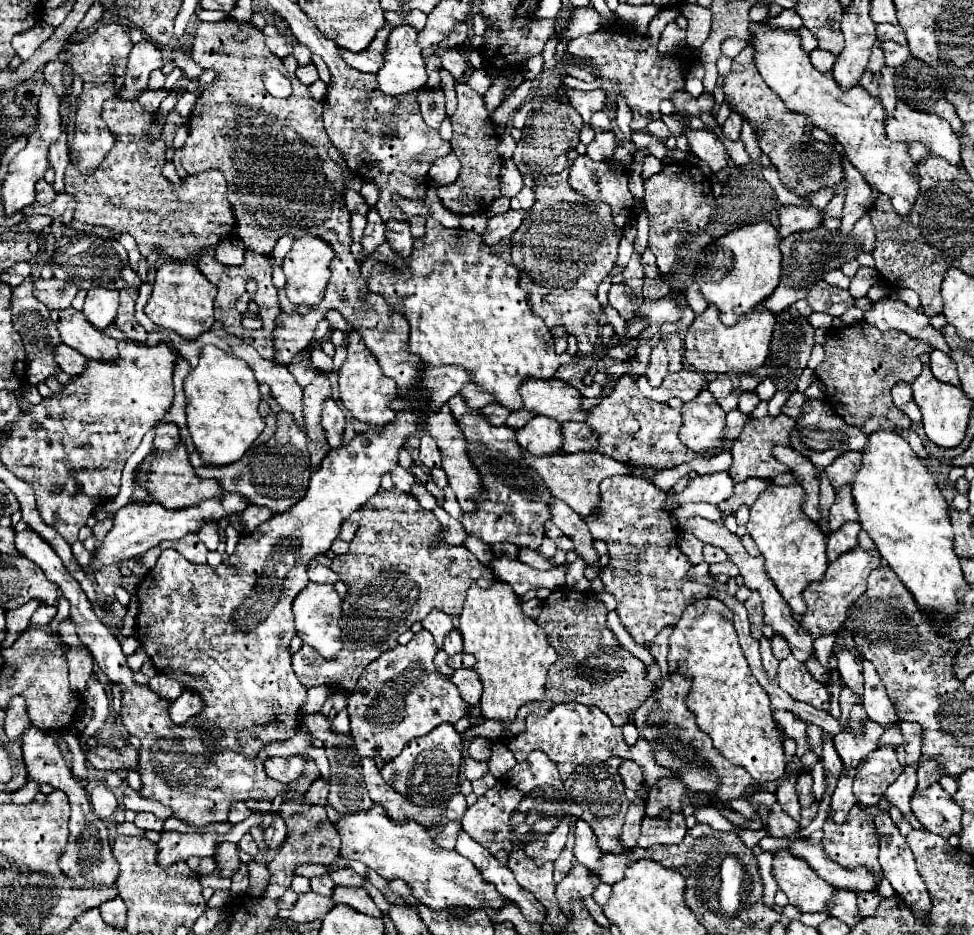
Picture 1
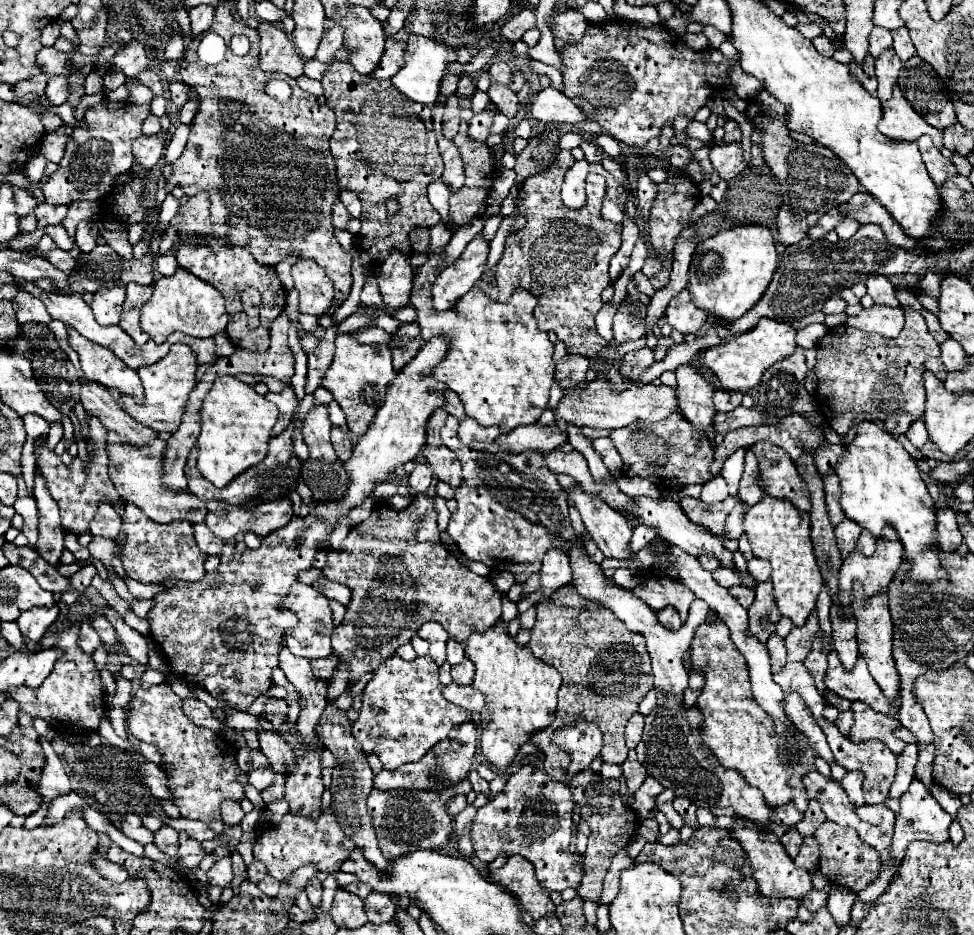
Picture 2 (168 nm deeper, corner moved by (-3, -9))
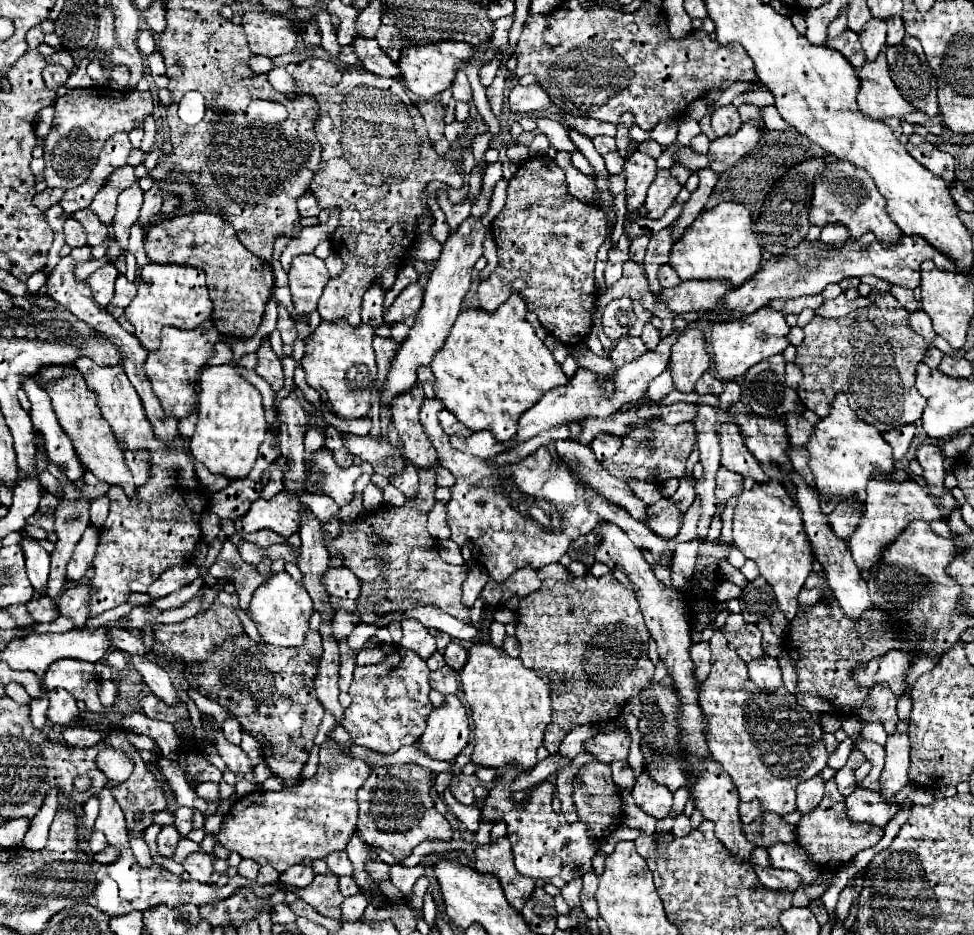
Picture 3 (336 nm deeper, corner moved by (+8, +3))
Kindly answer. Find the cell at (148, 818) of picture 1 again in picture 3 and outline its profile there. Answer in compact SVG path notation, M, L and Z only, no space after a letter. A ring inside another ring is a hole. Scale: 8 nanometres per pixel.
M163 826L157 836L157 846L161 856L171 856L175 852L175 846L181 836L177 836L177 830L173 826Z

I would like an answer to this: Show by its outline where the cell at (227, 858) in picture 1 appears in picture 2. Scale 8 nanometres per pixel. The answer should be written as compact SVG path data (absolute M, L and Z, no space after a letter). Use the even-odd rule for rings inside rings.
M230 856L218 858L216 864L206 872L206 876L208 876L208 884L216 884L220 888L226 888L232 882L232 878L234 878Z

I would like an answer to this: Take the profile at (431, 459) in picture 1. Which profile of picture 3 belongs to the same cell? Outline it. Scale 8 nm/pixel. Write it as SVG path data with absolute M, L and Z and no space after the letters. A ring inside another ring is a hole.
M411 462L405 464L405 468L399 474L391 476L391 484L395 484L407 498L413 498L417 494L417 480L419 480L419 468Z

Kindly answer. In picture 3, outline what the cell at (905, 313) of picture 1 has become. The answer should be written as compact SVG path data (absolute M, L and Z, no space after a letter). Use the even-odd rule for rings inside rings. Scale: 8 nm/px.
M839 296L839 298L835 298L835 300L825 300L817 310L815 310L815 314L819 314L819 316L825 316L825 318L839 318L839 316L847 316L851 310L855 310L855 308L861 308L861 306L869 306L871 302L867 300L867 298L863 298L863 296L859 296L859 298L855 298L855 300L845 300L845 296Z

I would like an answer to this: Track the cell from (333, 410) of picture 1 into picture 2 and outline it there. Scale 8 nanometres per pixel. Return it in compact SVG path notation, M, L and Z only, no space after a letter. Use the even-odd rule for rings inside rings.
M332 426L332 444L334 444L334 450L336 450L338 458L342 462L346 462L352 454L352 442L350 442L348 434L344 434L338 426Z

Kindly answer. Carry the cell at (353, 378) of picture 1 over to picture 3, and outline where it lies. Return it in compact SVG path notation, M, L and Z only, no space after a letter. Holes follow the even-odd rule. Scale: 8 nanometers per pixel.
M343 320L321 322L311 334L311 342L305 346L301 366L307 376L307 384L321 394L321 400L343 420L367 416L371 410L371 392L377 382L377 362L371 348L375 330L369 324L351 326Z

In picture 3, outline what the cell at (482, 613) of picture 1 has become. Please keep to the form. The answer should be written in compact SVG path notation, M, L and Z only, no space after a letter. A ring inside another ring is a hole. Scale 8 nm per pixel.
M491 642L471 644L467 664L459 678L469 716L473 720L473 764L501 768L513 762L517 768L531 772L537 764L537 748L543 744L545 726L551 720L549 678L523 666L521 658L511 658Z

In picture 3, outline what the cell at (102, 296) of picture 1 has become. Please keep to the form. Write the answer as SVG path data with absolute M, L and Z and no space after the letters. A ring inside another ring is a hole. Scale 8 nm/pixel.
M105 264L103 268L95 270L89 278L87 278L87 284L91 288L91 294L93 294L93 300L101 306L101 308L107 308L107 304L111 302L113 298L113 286L115 286L115 278L117 278L117 268L113 264Z

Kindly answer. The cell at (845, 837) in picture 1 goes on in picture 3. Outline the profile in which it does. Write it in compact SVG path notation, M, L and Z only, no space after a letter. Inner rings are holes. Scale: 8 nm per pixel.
M835 780L825 782L823 800L797 824L797 842L823 872L833 872L843 864L849 864L861 850L875 846L881 836L883 830L869 830L869 826L849 826L849 820L845 818L845 798L839 794Z

